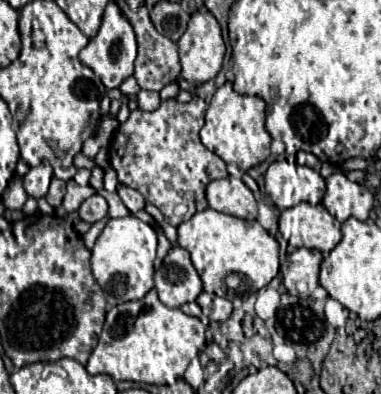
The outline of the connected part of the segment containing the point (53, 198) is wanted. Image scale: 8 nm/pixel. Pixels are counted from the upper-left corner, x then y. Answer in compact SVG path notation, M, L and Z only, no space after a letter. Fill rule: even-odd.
M52 178L52 182L50 182L50 190L48 190L48 194L46 194L48 204L50 204L52 208L60 206L64 194L66 194L66 182L64 182L64 180L58 180L58 178Z

